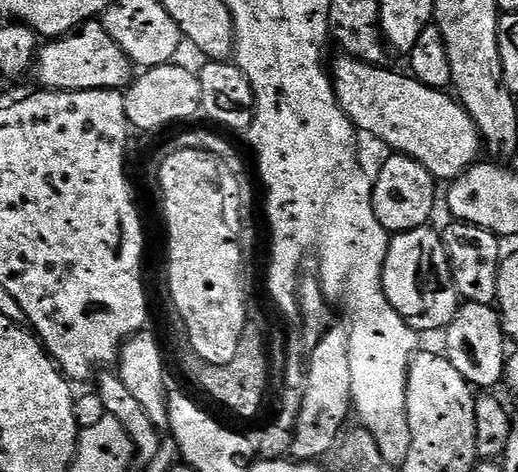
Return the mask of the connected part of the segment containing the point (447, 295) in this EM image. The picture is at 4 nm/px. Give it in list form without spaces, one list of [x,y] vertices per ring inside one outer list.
[[[432,226],[395,233],[388,241],[384,263],[384,289],[394,310],[417,334],[447,329],[456,317],[458,297],[450,274],[441,233]]]

